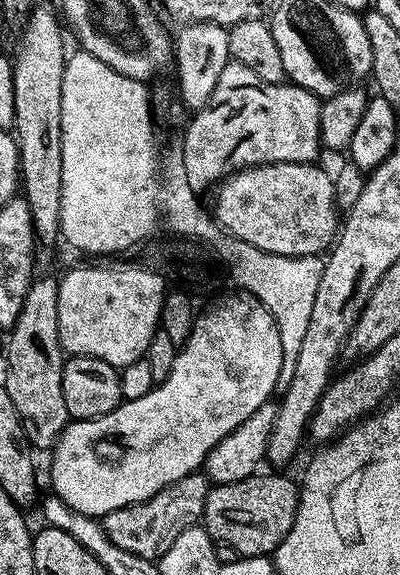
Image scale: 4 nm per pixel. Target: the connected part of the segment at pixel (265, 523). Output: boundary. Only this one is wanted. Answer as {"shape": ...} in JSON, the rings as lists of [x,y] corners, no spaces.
{"shape":[[[263,475],[241,478],[241,482],[216,484],[205,498],[202,527],[216,544],[233,546],[233,550],[237,550],[243,558],[270,557],[285,534],[289,534],[297,514],[299,484],[287,476]]]}

